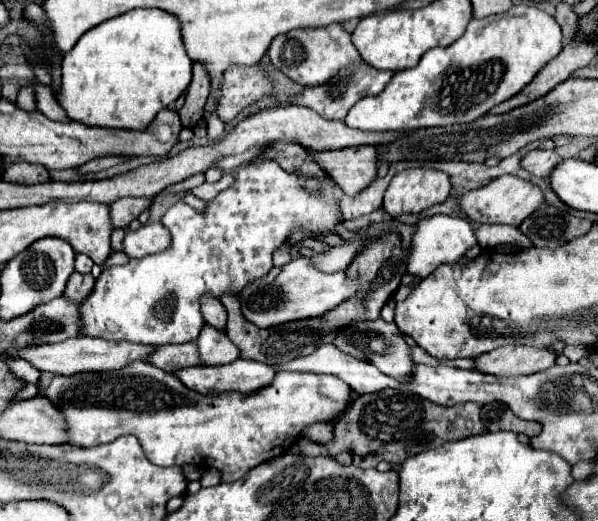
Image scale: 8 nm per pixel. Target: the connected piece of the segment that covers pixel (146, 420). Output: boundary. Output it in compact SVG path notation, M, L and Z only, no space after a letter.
M135 361L119 371L101 371L101 373L77 373L71 377L55 375L51 385L45 391L45 397L51 399L63 413L67 421L69 443L77 447L93 447L111 443L123 435L135 435L143 447L147 459L161 467L193 463L199 467L215 467L221 473L221 481L237 481L249 469L259 463L265 463L277 455L289 451L289 447L299 439L301 431L317 421L329 421L341 415L349 403L351 387L333 375L301 373L301 371L277 371L269 387L261 391L243 395L243 393L219 393L219 395L201 395L187 389L175 375L153 367L151 363Z

